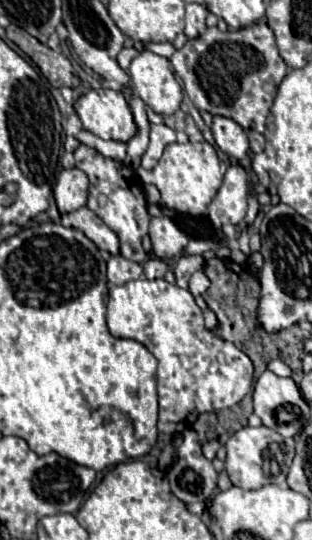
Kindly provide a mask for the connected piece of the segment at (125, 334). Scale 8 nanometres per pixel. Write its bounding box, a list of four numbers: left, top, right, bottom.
[107,276,253,432]

